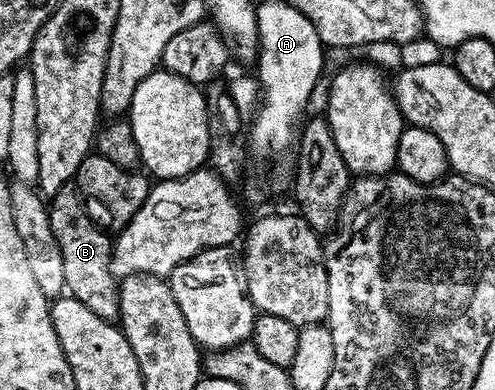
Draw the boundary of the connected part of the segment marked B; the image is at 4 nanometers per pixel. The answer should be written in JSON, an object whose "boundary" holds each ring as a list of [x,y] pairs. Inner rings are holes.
{"boundary":[[[74,186],[62,187],[56,195],[50,196],[47,212],[53,237],[57,237],[57,245],[61,245],[66,290],[74,299],[93,309],[97,317],[118,320],[120,284],[111,271],[112,236],[91,220],[87,204]]]}

